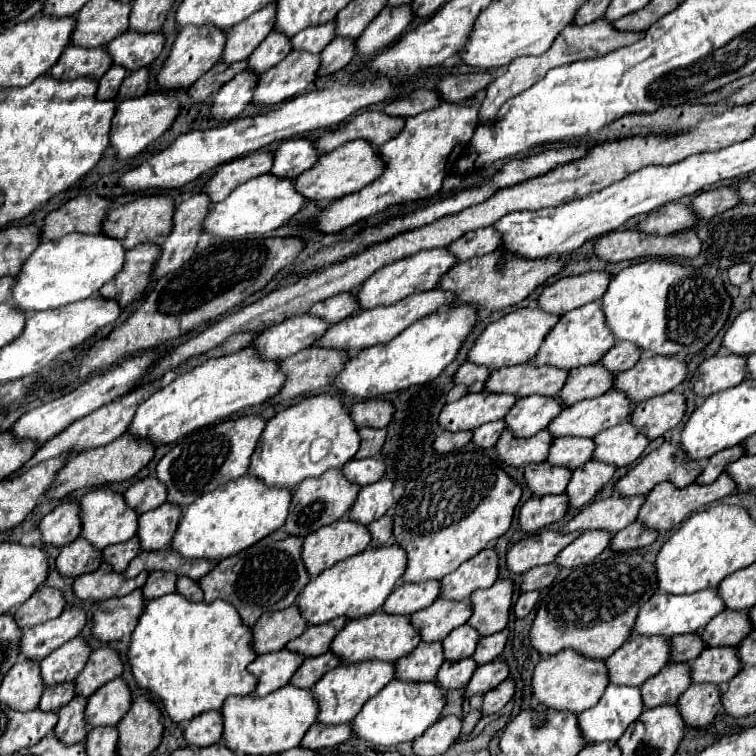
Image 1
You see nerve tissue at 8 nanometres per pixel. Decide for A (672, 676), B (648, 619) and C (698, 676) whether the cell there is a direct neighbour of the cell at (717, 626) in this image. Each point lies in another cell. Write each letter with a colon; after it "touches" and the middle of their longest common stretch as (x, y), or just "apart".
A: apart
B: touches (711, 620)
C: touches (720, 646)

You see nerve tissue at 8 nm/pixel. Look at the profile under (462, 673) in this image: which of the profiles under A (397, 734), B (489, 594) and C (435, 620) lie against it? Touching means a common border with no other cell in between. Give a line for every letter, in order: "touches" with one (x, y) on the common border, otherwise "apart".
A: touches (438, 686)
B: apart
C: apart

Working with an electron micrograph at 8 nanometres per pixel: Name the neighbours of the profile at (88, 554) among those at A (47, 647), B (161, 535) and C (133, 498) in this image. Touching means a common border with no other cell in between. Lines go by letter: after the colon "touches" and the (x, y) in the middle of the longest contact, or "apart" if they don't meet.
A: apart
B: apart
C: apart

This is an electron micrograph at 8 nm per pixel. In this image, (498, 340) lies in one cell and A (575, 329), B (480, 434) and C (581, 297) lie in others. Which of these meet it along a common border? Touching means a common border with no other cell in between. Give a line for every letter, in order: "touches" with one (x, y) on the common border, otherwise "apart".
A: touches (542, 341)
B: apart
C: touches (546, 311)

